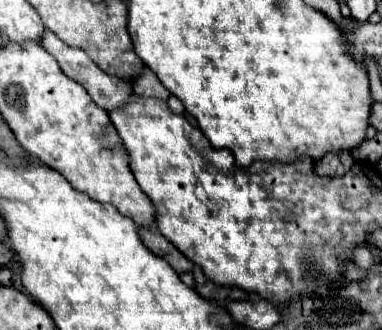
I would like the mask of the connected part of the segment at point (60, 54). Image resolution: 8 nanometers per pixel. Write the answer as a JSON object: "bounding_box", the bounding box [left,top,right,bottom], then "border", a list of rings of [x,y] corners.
{"bounding_box":[41,30,131,110],"border":[[[45,30],[45,32],[43,32],[41,44],[43,44],[43,48],[45,48],[45,50],[59,62],[61,70],[63,70],[69,78],[73,78],[75,82],[79,82],[79,84],[85,86],[85,90],[89,92],[89,96],[91,96],[101,108],[113,110],[113,108],[123,106],[123,102],[127,102],[127,96],[131,94],[131,86],[129,86],[125,80],[117,78],[117,76],[105,74],[105,72],[103,72],[103,70],[101,70],[101,68],[99,68],[87,54],[85,54],[85,50],[67,46],[67,44],[65,44],[63,40],[59,40],[51,30]]]}

